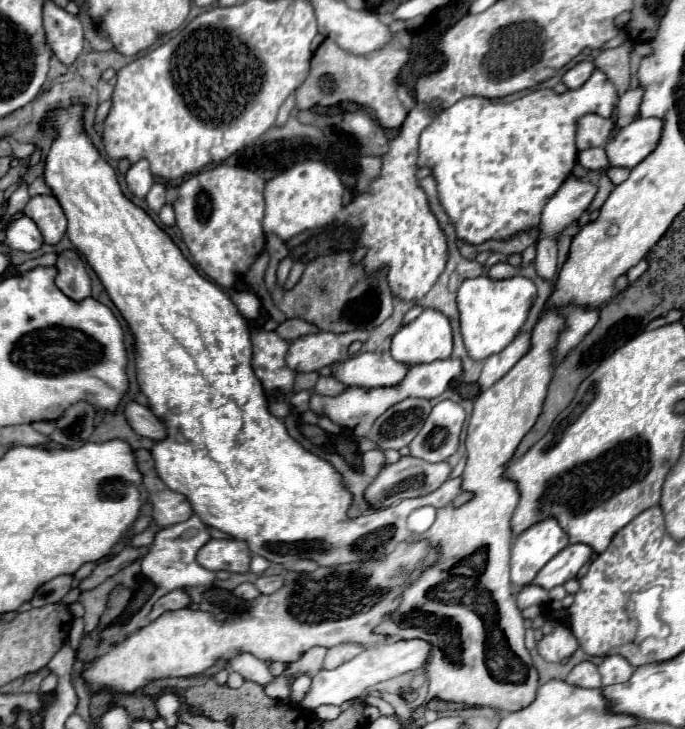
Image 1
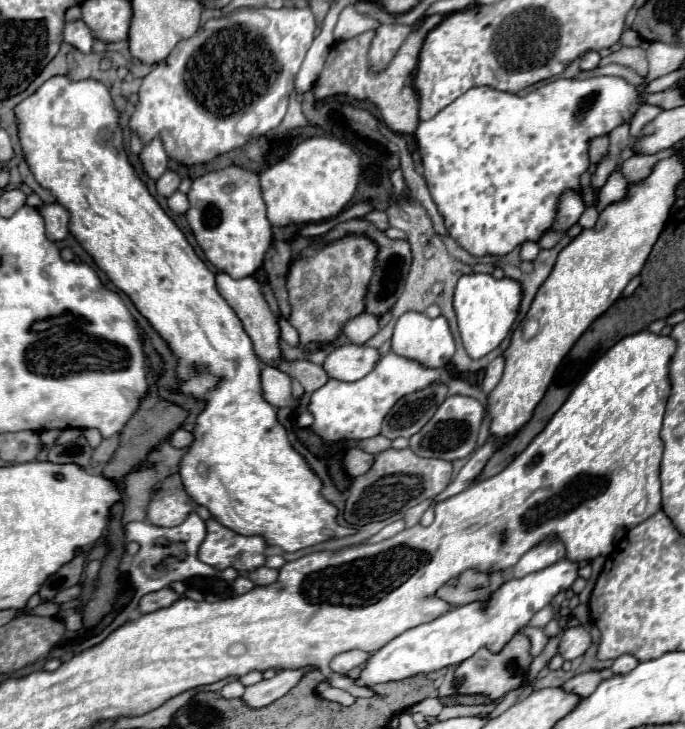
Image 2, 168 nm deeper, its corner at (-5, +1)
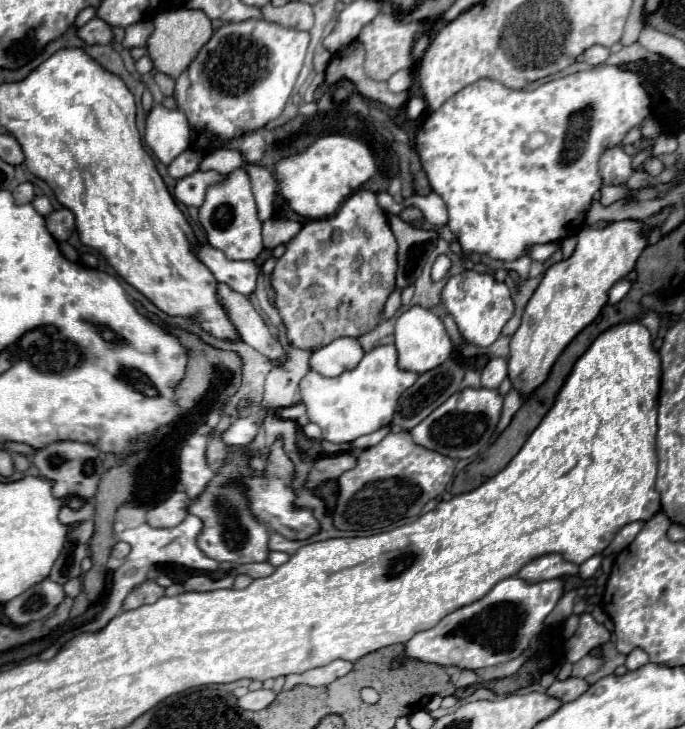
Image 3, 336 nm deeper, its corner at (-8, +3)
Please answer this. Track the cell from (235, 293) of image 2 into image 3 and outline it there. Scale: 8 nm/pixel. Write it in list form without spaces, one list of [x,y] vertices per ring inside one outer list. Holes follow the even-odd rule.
[[[197,246],[195,248],[199,260],[211,270],[211,274],[217,278],[217,282],[227,284],[231,290],[243,294],[249,298],[255,292],[257,284],[257,274],[259,268],[255,262],[237,262],[237,260],[227,260],[221,250],[213,246]]]

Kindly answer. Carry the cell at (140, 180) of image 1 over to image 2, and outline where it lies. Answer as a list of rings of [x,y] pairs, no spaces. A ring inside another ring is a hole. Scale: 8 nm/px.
[[[154,138],[154,140],[148,142],[148,144],[144,146],[144,150],[140,152],[140,160],[142,160],[142,164],[144,164],[146,174],[148,174],[150,178],[158,180],[158,178],[166,172],[170,158],[168,158],[168,154],[166,154],[166,150],[164,150],[162,140],[160,140],[160,138]]]

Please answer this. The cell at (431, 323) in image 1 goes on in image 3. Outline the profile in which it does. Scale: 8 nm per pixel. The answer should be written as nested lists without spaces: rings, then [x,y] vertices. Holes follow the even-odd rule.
[[[411,306],[395,322],[395,348],[399,352],[399,366],[403,370],[423,374],[427,370],[441,366],[451,356],[453,342],[439,316],[435,316],[431,310],[423,306]]]

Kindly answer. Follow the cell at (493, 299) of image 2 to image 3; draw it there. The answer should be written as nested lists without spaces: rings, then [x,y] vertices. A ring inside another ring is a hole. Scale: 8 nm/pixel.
[[[465,270],[457,276],[451,276],[443,288],[441,302],[445,310],[455,318],[461,336],[473,344],[487,348],[491,346],[499,336],[503,326],[511,320],[515,312],[515,304],[511,298],[511,290],[505,282],[497,282],[491,274],[479,274],[475,270]]]

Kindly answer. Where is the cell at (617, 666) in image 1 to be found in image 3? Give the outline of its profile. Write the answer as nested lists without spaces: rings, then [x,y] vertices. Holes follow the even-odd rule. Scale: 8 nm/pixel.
[[[633,650],[629,656],[627,656],[627,660],[625,660],[625,666],[627,666],[627,670],[637,670],[639,666],[643,666],[645,662],[649,662],[649,656],[643,652],[643,650]]]

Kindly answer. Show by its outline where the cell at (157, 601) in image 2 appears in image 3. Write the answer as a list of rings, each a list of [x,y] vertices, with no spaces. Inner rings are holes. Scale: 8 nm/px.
[[[145,582],[141,586],[137,586],[129,598],[123,604],[123,610],[133,610],[139,608],[143,604],[153,604],[157,602],[161,596],[165,596],[165,588],[161,588],[157,582]]]

